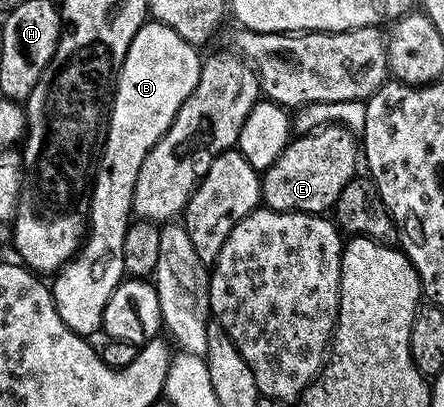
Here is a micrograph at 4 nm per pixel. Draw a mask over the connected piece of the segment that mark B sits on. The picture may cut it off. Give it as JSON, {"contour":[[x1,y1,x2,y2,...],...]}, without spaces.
{"contour":[[147,20,139,28,139,32,135,32,135,36,131,40,131,44,127,48,127,56,123,60,121,69,117,71,117,81,114,85,113,92,111,95,111,105,107,110,107,127,105,130,105,137,101,148,103,156,99,158,94,176,93,183,90,189,89,196,89,217,87,219,87,233,77,251,60,270,56,271,55,277,57,278,54,282,51,282,51,297,54,304,57,305,57,311,59,316,63,320,63,324,67,324,67,328,71,328,82,336,93,336,96,330,102,329,101,321,103,320,103,314,107,308,107,300,111,300,111,292,115,292,115,288,122,282,126,277,125,265,123,264,123,240,127,236,129,227,131,225,131,219,134,217,133,212,133,198,136,177,139,174,139,170,142,168,143,160,146,158,148,151,153,150,155,143,159,141,169,130,171,123,175,120,175,116,179,112,179,108,186,102,191,96,191,92,195,88,195,84,199,84,199,72,201,71,201,63,203,61,202,55,200,54,198,47,190,44,187,40,183,40,183,36,179,36,179,32,172,30,167,24,156,20]]}

